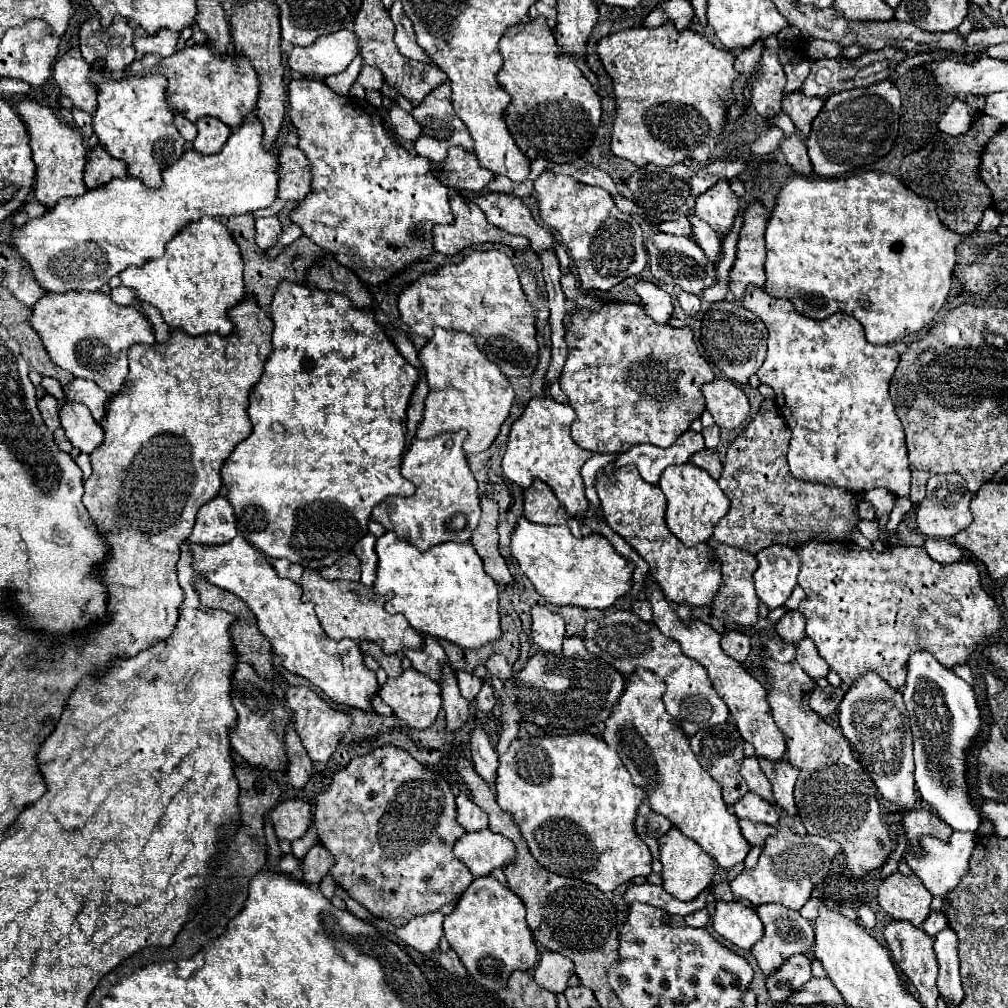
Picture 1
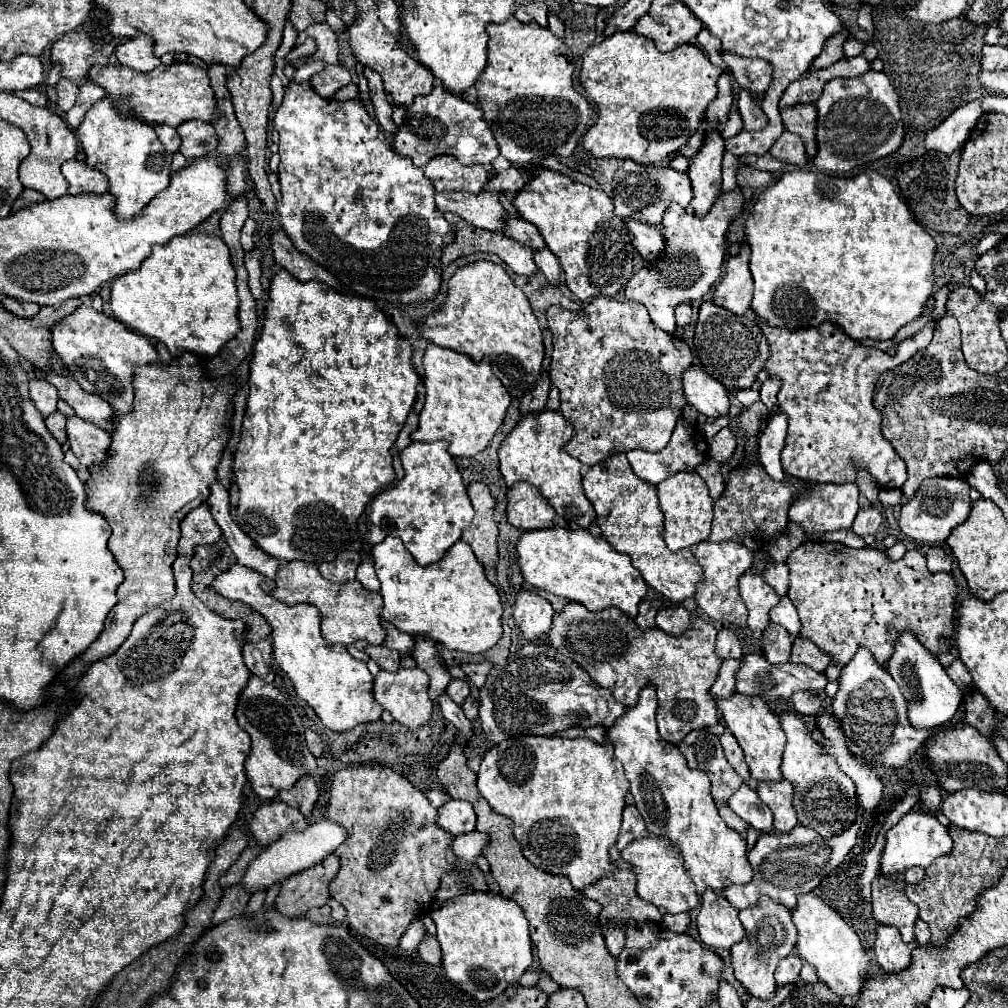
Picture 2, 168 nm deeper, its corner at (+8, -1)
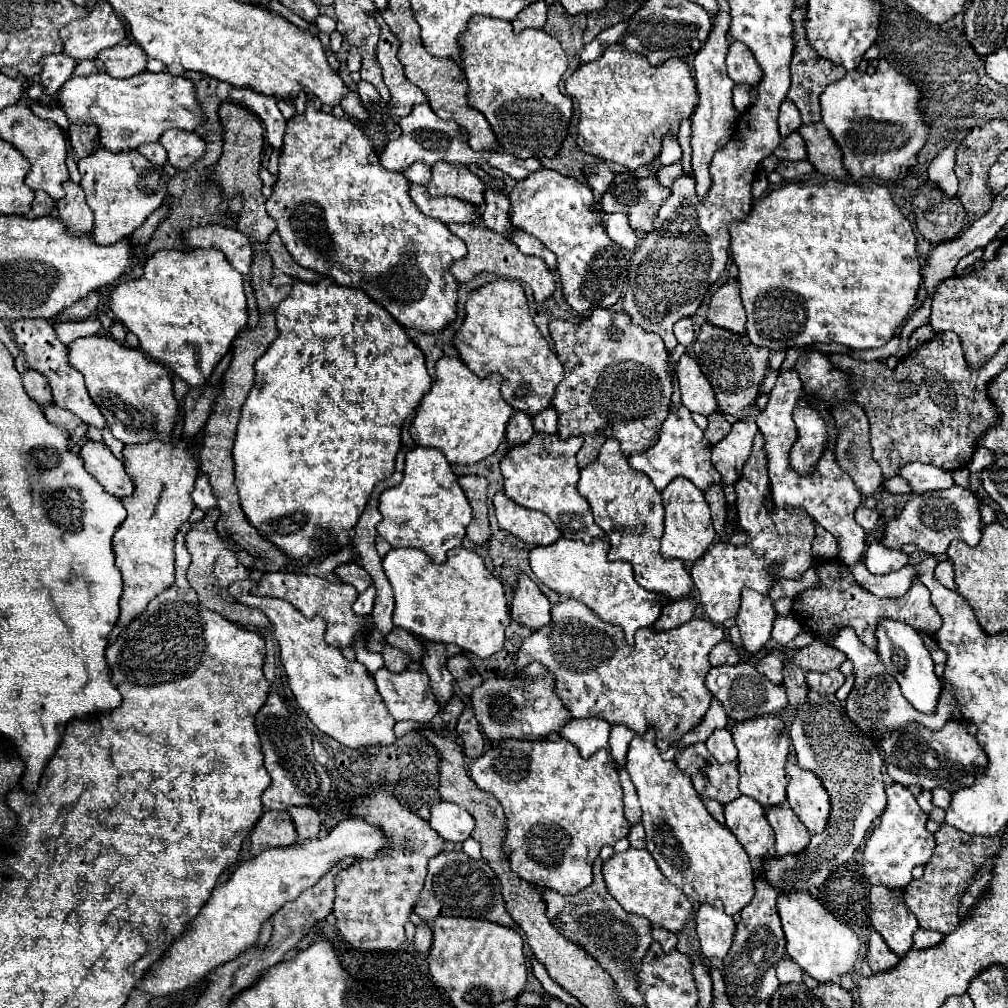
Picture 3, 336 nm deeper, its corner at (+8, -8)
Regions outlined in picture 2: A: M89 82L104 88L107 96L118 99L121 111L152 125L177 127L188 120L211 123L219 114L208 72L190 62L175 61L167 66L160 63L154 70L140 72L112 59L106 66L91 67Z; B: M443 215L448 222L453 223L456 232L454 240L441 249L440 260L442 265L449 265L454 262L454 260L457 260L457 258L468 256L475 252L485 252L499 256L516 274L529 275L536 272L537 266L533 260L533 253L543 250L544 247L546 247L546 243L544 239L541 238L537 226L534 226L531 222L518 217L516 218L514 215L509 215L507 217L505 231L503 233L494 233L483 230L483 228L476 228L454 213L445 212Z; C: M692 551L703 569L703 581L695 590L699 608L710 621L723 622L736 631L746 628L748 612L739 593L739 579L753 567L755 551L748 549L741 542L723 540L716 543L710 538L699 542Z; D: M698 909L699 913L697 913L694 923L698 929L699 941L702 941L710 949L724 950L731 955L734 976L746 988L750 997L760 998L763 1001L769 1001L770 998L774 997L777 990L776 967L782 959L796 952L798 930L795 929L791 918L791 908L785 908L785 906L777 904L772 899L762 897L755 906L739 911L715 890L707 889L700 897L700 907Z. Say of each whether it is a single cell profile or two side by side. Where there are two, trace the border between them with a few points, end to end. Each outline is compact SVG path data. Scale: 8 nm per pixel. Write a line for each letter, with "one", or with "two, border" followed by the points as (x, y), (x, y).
A: one
B: two, border (503, 232), (519, 242), (525, 243), (533, 252)
C: one
D: two, border (739, 911), (738, 918), (745, 929), (745, 937), (726, 950)

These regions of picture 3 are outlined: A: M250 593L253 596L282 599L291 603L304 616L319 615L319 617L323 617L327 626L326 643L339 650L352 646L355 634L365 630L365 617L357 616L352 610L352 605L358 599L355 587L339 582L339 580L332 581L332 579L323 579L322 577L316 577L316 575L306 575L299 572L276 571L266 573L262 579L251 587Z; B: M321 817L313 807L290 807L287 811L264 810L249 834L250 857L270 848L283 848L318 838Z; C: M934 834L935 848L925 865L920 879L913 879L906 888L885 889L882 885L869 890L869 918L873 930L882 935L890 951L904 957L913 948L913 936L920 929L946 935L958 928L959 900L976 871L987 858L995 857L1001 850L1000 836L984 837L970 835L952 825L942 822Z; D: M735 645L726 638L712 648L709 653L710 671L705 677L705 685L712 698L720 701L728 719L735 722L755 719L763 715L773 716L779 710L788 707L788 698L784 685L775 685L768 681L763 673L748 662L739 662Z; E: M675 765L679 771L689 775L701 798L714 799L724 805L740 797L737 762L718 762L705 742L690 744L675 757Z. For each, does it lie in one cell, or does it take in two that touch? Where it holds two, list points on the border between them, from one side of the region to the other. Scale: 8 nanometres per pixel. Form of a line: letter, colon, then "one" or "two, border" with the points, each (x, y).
A: one
B: two, border (287, 811), (294, 825), (295, 843)
C: two, border (903, 889), (903, 903), (914, 915), (919, 927)
D: two, border (739, 662), (725, 664), (711, 667)
E: one

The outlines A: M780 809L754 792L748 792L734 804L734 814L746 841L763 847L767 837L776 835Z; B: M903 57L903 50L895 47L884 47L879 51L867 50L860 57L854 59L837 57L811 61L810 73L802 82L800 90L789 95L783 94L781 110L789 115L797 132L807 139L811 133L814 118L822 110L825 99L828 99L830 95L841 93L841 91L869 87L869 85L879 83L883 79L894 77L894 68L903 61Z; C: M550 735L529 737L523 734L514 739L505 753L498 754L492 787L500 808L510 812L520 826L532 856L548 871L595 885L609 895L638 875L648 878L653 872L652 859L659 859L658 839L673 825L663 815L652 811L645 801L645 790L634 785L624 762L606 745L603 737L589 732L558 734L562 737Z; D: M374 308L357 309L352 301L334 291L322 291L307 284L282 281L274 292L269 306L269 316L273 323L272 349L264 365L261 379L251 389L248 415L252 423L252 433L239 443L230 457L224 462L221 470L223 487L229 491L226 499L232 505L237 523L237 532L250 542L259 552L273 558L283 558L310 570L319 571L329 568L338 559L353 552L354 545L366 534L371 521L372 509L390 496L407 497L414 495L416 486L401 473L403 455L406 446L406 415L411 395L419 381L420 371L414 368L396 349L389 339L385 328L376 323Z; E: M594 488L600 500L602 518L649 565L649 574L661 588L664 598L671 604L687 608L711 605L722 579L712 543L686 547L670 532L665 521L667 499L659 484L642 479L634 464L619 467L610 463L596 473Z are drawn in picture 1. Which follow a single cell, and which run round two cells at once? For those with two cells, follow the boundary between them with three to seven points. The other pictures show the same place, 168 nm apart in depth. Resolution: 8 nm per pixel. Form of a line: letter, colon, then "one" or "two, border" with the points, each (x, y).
A: two, border (738, 818), (746, 818), (753, 822), (776, 826)
B: two, border (799, 91), (808, 96), (819, 96), (824, 100)
C: two, border (644, 801), (637, 808), (634, 817), (634, 831), (647, 846), (653, 858)
D: one
E: one

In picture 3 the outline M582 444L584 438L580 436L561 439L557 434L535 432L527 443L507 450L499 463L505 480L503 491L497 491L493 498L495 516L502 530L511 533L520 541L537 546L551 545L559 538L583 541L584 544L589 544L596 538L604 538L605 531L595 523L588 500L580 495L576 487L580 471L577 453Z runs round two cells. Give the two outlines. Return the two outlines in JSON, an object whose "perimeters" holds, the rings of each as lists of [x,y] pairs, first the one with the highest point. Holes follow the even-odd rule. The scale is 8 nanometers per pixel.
{"perimeters":[[[[535,432],[527,443],[509,448],[499,465],[508,498],[518,505],[545,513],[560,531],[561,538],[589,544],[596,538],[604,538],[605,531],[595,523],[588,500],[576,487],[580,471],[577,453],[582,444],[584,438],[580,436],[561,439],[557,434]]],[[[504,490],[497,491],[493,499],[498,525],[520,541],[545,546],[561,538],[560,531],[545,513],[518,505]]]]}

